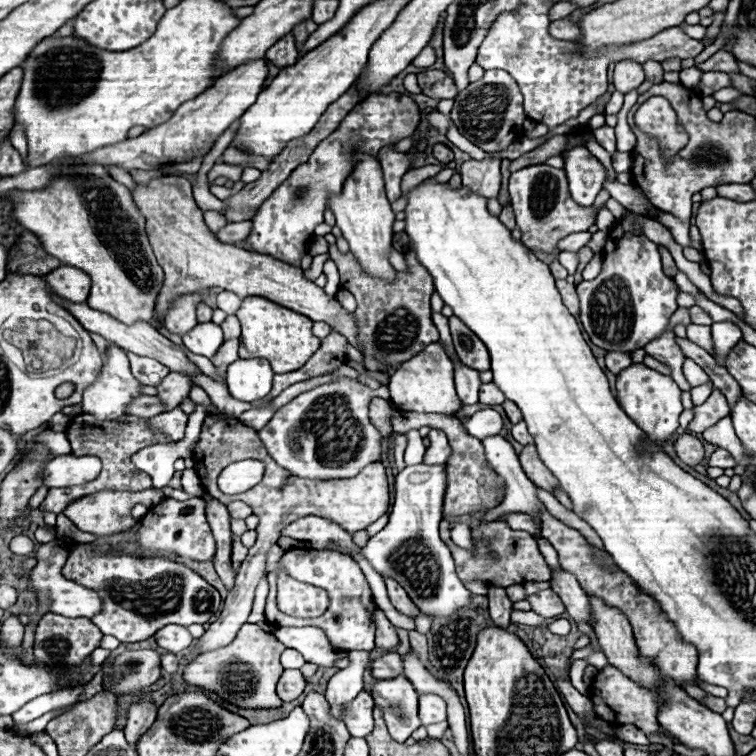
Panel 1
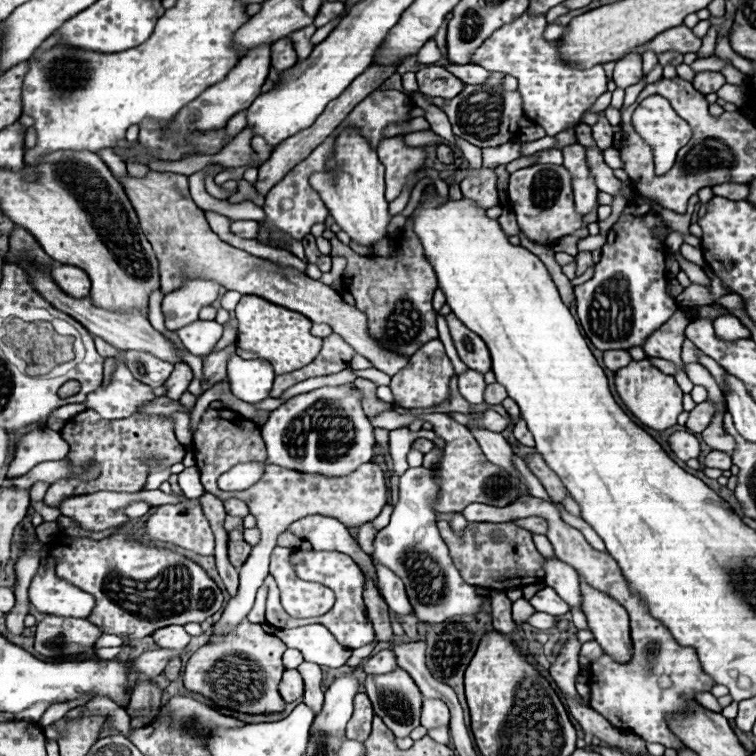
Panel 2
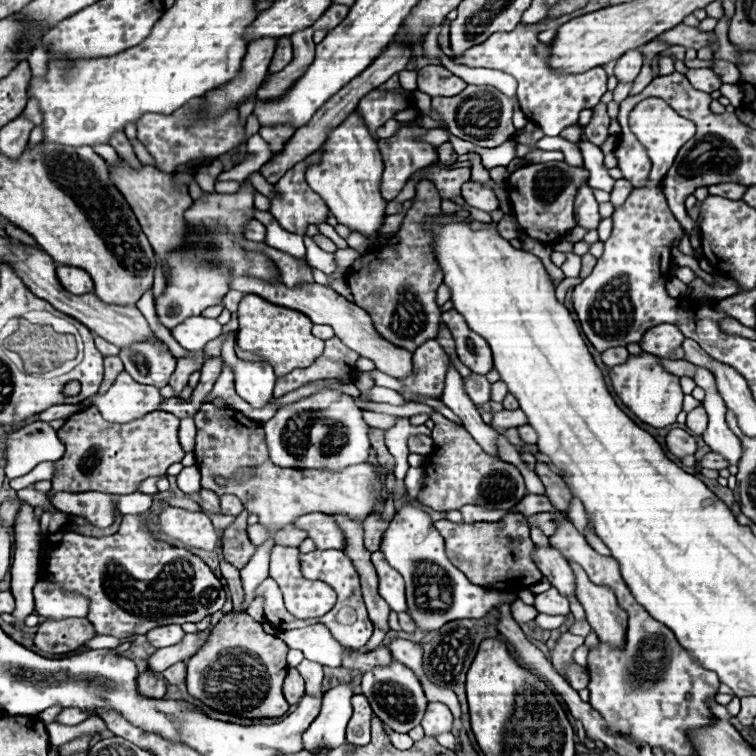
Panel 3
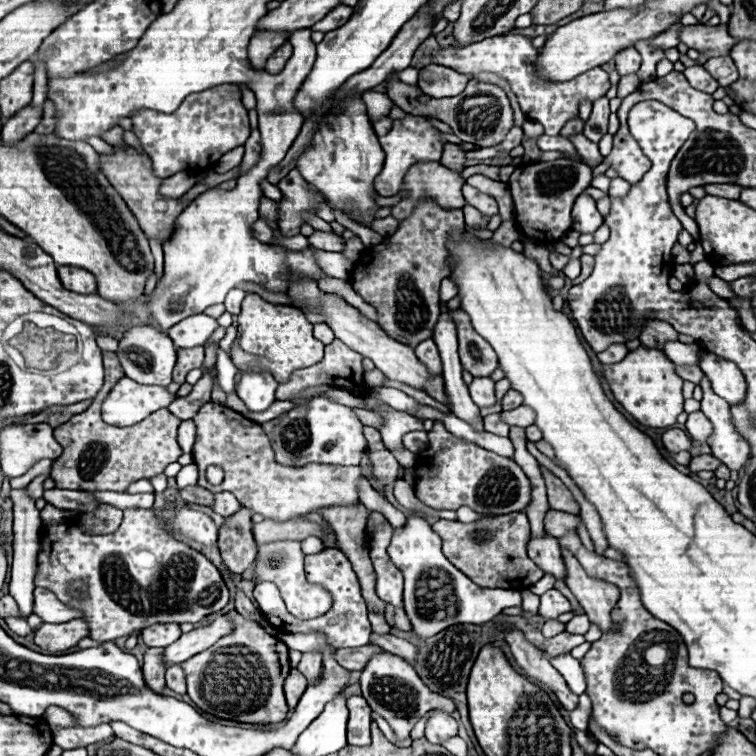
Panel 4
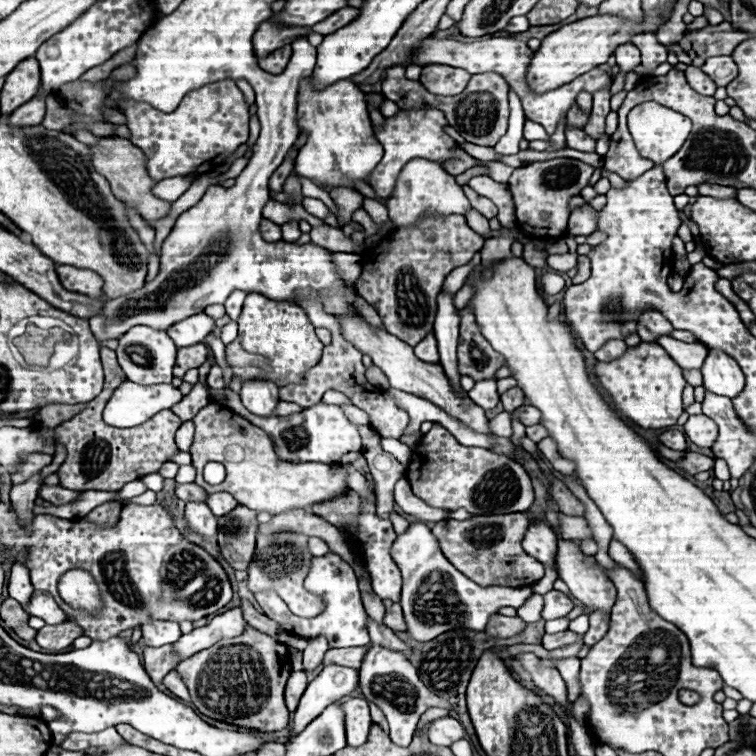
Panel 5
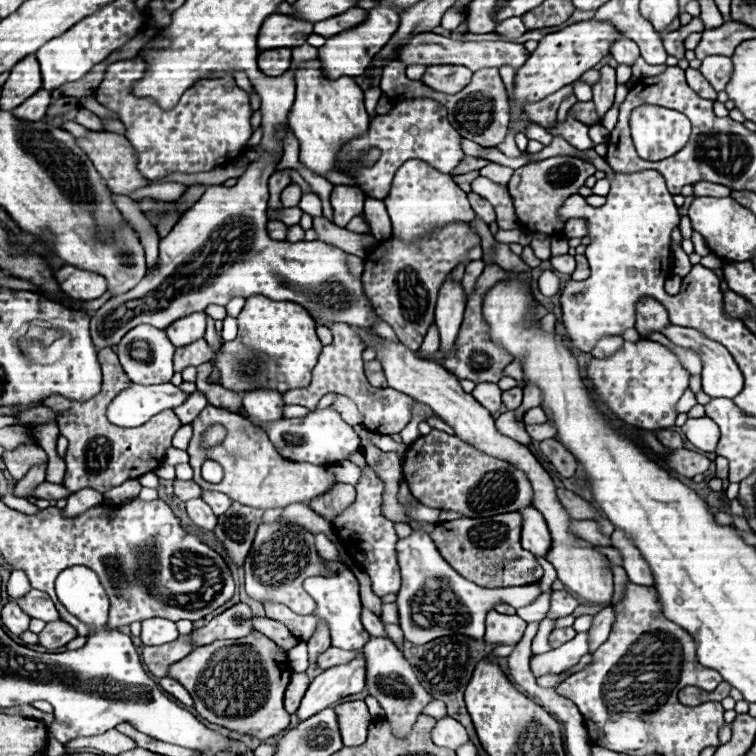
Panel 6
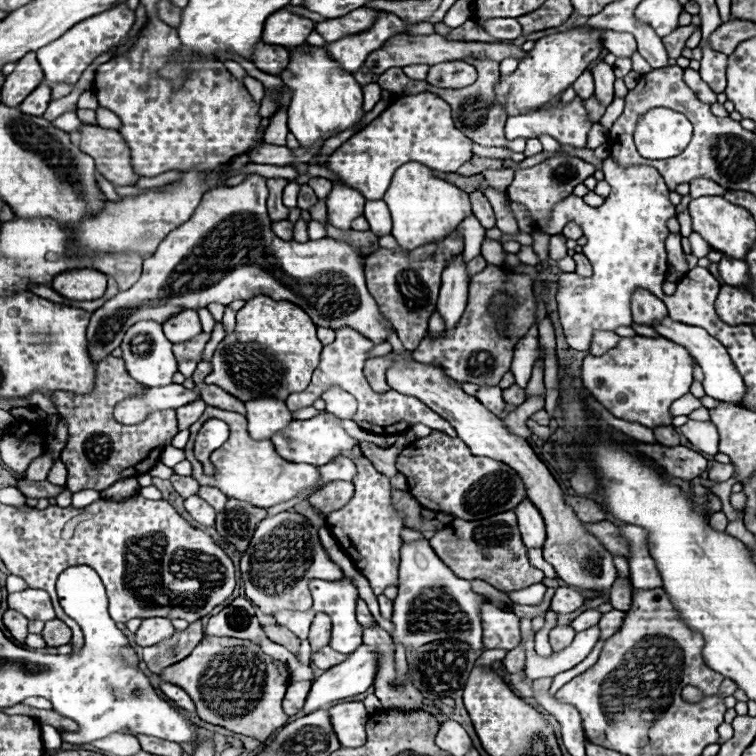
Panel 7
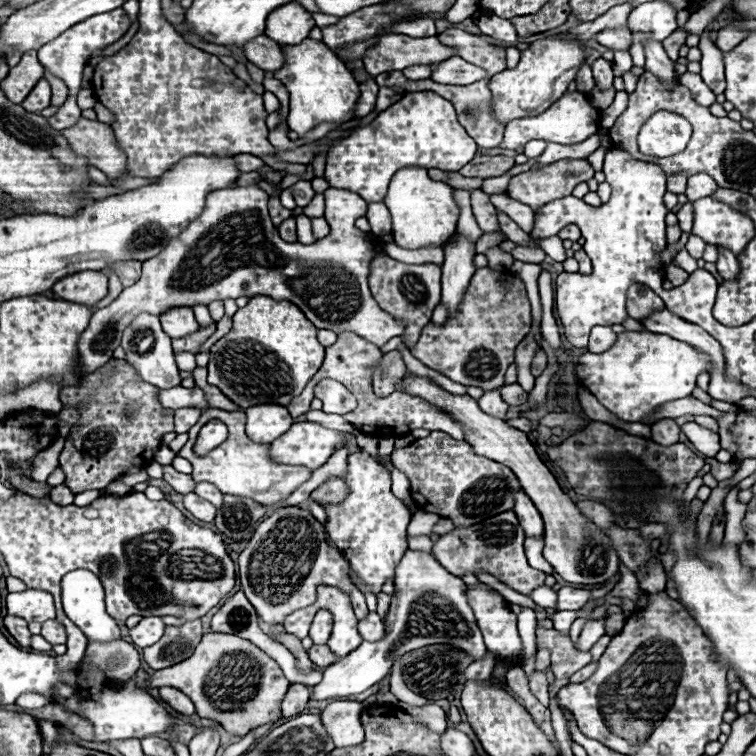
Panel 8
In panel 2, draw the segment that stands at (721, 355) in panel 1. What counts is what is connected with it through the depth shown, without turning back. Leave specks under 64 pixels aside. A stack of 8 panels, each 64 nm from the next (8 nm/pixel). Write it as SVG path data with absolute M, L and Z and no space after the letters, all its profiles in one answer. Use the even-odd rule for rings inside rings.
M720 316L714 318L714 332L720 340L738 340L738 338L750 338L750 330L742 326L742 322L736 316Z

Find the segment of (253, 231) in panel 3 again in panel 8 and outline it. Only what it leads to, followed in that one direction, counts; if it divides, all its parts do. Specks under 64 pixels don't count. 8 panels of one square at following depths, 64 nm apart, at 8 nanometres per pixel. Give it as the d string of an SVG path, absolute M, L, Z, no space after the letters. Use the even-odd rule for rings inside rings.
M288 218L278 226L278 234L282 236L282 240L286 242L296 242L296 220Z

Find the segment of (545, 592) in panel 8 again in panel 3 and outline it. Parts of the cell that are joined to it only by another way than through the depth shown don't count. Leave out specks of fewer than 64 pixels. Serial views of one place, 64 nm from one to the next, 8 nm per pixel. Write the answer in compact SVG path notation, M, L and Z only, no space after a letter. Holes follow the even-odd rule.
M408 468L408 474L404 478L406 490L404 504L390 520L380 542L380 552L386 556L386 562L392 568L396 568L406 580L406 602L412 620L418 624L420 630L430 632L450 620L484 618L490 610L494 610L502 602L512 604L516 600L514 594L474 586L466 580L466 576L462 576L462 572L458 572L458 568L450 564L450 560L446 558L442 536L434 528L430 514L424 512L422 504L418 502L418 494L424 490L424 486L426 486L424 468Z

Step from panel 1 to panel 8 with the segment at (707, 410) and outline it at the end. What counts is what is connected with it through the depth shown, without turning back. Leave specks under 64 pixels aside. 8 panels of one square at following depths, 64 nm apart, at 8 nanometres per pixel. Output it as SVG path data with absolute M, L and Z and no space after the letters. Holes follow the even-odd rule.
M686 422L682 426L682 432L688 436L688 440L694 444L694 448L708 458L714 458L716 452L720 450L718 434L700 426L700 424L696 424L696 422Z

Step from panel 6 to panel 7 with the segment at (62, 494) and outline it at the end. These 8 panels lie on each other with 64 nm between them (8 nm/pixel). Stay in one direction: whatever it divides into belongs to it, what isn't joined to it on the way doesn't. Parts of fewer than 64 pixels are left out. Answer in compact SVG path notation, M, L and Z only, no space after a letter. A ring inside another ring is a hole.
M18 480L18 488L26 498L56 498L64 488L50 482L26 482Z

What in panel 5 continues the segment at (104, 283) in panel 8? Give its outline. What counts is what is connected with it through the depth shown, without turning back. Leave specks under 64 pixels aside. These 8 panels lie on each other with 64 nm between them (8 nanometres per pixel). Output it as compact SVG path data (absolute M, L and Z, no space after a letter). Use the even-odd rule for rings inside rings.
M58 266L56 272L66 290L86 296L102 296L102 278L96 272L86 272L74 266Z

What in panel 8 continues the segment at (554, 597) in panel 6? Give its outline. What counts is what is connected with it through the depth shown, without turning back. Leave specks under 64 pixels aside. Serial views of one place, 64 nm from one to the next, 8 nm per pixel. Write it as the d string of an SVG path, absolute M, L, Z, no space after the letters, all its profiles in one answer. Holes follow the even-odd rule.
M564 586L564 588L558 590L556 610L578 610L578 608L582 608L586 604L588 598L590 598L590 592L588 590Z

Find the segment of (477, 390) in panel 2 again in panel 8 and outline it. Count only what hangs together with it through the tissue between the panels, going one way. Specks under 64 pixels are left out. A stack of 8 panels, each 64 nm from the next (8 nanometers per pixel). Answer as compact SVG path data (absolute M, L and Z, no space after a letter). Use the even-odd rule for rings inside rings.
M500 390L484 392L478 402L480 402L480 406L482 406L484 412L488 412L488 414L492 414L492 416L498 416L498 418L504 418L504 416L506 416L508 404L500 398Z

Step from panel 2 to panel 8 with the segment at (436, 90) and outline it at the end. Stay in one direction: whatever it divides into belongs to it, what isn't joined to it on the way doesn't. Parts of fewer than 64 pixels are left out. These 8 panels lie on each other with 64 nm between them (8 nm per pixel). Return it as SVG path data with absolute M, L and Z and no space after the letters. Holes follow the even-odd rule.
M454 56L454 60L444 60L442 64L438 64L432 70L430 78L434 82L446 84L446 86L466 86L466 84L474 84L474 82L482 80L482 76L486 76L486 72L482 72L482 68L468 64L460 56Z

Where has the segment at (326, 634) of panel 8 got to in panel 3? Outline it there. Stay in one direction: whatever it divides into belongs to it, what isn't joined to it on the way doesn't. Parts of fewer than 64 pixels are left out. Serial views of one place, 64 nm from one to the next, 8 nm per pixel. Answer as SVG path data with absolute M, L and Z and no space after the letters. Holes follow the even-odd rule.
M302 660L298 664L298 672L302 674L304 682L306 682L306 694L308 696L316 696L320 698L322 696L322 678L324 678L324 670L320 664L314 664L310 660Z

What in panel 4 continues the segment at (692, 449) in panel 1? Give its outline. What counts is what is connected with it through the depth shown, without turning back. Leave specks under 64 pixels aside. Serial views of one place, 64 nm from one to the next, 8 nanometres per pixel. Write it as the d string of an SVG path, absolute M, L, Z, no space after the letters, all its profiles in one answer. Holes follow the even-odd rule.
M672 428L672 430L664 432L662 442L664 442L666 450L668 450L668 452L674 452L674 454L692 448L692 440L690 440L690 436L686 436L686 432L680 430L680 428Z

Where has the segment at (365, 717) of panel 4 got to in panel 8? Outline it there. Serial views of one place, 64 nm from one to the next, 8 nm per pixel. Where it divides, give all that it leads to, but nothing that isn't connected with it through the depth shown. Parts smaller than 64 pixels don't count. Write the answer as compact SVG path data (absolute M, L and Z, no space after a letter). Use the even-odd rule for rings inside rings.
M336 700L322 710L322 722L326 724L326 732L330 732L336 748L348 748L364 742L360 714L362 702L354 700Z

